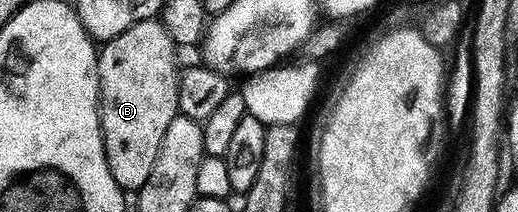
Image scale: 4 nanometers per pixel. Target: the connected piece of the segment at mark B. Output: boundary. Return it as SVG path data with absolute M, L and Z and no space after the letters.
M158 19L145 20L129 30L125 30L125 34L121 34L117 39L106 41L99 52L99 95L101 97L101 119L103 121L103 145L107 151L109 170L113 170L113 178L117 178L117 186L121 186L124 192L140 192L145 186L145 182L149 182L149 174L153 174L153 166L157 166L157 154L161 154L161 142L165 142L165 134L169 131L169 126L179 115L181 63L179 64L178 58L175 57L175 52L177 52L177 45L171 39L171 34L167 31L167 25Z

